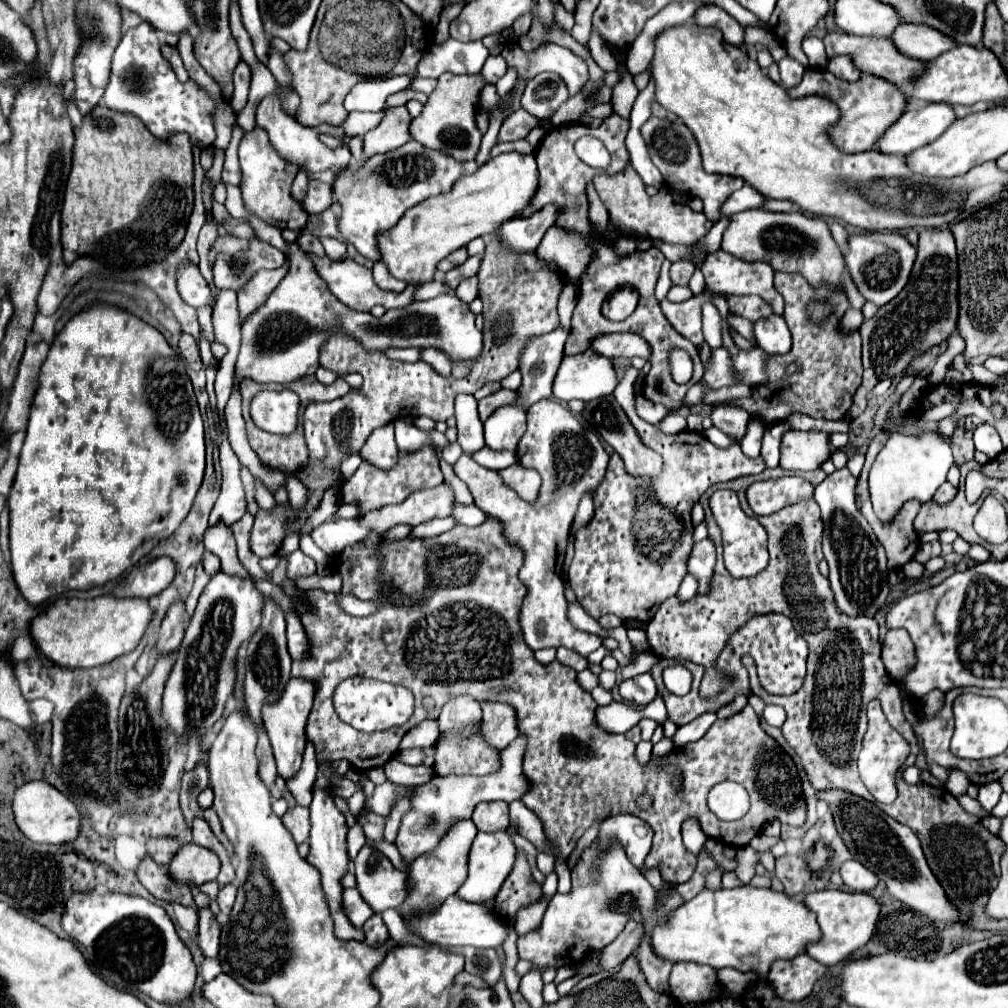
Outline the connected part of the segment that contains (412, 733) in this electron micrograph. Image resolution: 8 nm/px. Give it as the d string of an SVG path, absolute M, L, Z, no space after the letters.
M425 720L425 722L421 722L419 726L415 726L415 728L411 728L405 736L403 736L403 740L401 740L401 744L399 744L399 748L429 748L429 746L433 746L435 744L435 740L439 738L439 726L437 726L437 722L433 720Z

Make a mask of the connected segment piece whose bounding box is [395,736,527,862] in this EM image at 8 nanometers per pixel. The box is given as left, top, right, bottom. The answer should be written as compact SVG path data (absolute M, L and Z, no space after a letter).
M517 736L509 748L505 748L499 754L499 770L487 776L435 776L427 784L419 786L415 790L415 796L411 796L411 810L403 816L401 828L395 840L395 846L399 848L401 856L407 862L413 862L421 854L433 850L443 834L461 818L467 818L473 814L475 806L481 800L521 800L523 792L527 792L527 776L523 776L521 760L525 752L527 740L523 736Z

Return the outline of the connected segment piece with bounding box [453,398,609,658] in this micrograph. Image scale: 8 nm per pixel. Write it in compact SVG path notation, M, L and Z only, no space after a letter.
M539 400L527 412L527 432L517 444L517 458L521 466L535 468L541 478L541 496L535 504L525 502L517 496L515 490L507 488L499 480L499 474L479 466L471 456L461 456L455 462L455 474L469 486L475 506L481 508L487 516L495 516L501 524L505 540L523 552L523 566L519 570L519 580L527 588L521 606L521 630L525 642L531 650L541 648L559 648L565 646L579 656L587 658L593 650L601 646L601 638L579 632L567 620L567 600L565 600L565 582L562 577L565 546L569 530L577 512L581 494L593 492L607 470L609 454L601 446L599 438L583 428L583 424L557 400Z

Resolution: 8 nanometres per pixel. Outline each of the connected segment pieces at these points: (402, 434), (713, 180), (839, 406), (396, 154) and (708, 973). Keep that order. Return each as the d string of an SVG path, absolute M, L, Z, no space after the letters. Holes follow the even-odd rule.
M403 418L393 422L395 426L395 442L399 446L399 450L407 450L407 452L415 452L425 444L437 444L437 447L444 448L448 444L448 440L444 433L441 432L423 432L419 428L415 428L413 424L407 424Z
M651 116L643 126L641 126L641 134L643 140L649 148L649 156L653 160L653 164L659 168L659 172L667 178L667 172L675 172L677 174L677 182L679 188L683 186L683 192L687 196L697 196L703 200L705 210L703 214L717 222L721 218L721 204L743 186L743 178L735 178L735 176L715 176L715 174L707 174L701 166L701 156L699 156L699 148L697 142L691 134L691 130L683 124L683 122L669 122L669 120L659 120L655 116Z
M775 272L775 288L785 298L783 318L793 334L793 348L783 356L771 356L767 364L769 380L765 384L753 386L753 396L735 400L729 404L743 406L751 416L761 418L765 424L773 424L785 420L789 412L805 412L813 418L839 420L843 418L851 404L855 390L861 384L861 336L859 332L843 334L839 332L839 320L849 308L849 300L843 290L830 286L822 286L817 290L807 284L801 274L783 274ZM811 301L826 301L834 308L834 313L823 320L823 324L811 324L807 320L807 304ZM789 364L797 364L801 370L797 376L787 376L785 368Z
M409 140L397 150L375 154L357 172L345 168L335 176L333 196L343 210L339 218L339 232L361 256L377 262L377 232L393 228L411 206L425 198L447 192L457 178L461 178L461 162L437 150L429 150L415 140Z
M681 962L673 966L671 978L669 978L671 994L681 1002L709 1002L711 995L722 988L717 980L717 972L707 966Z

